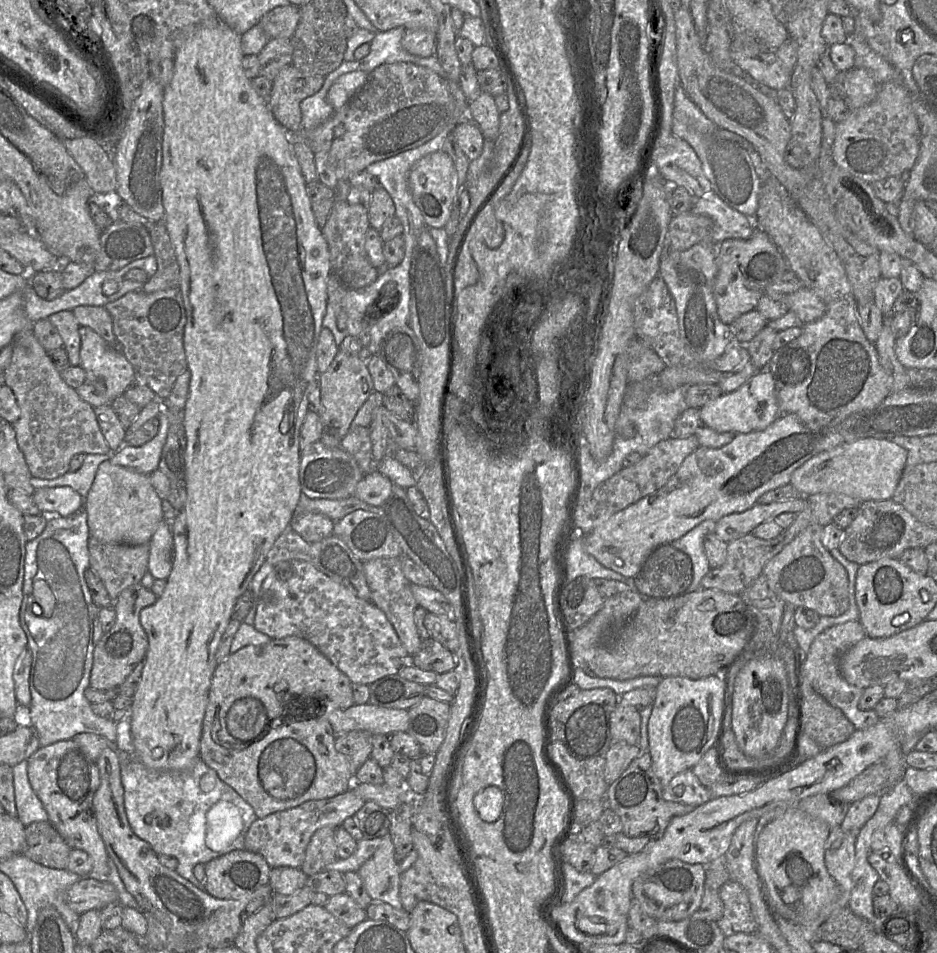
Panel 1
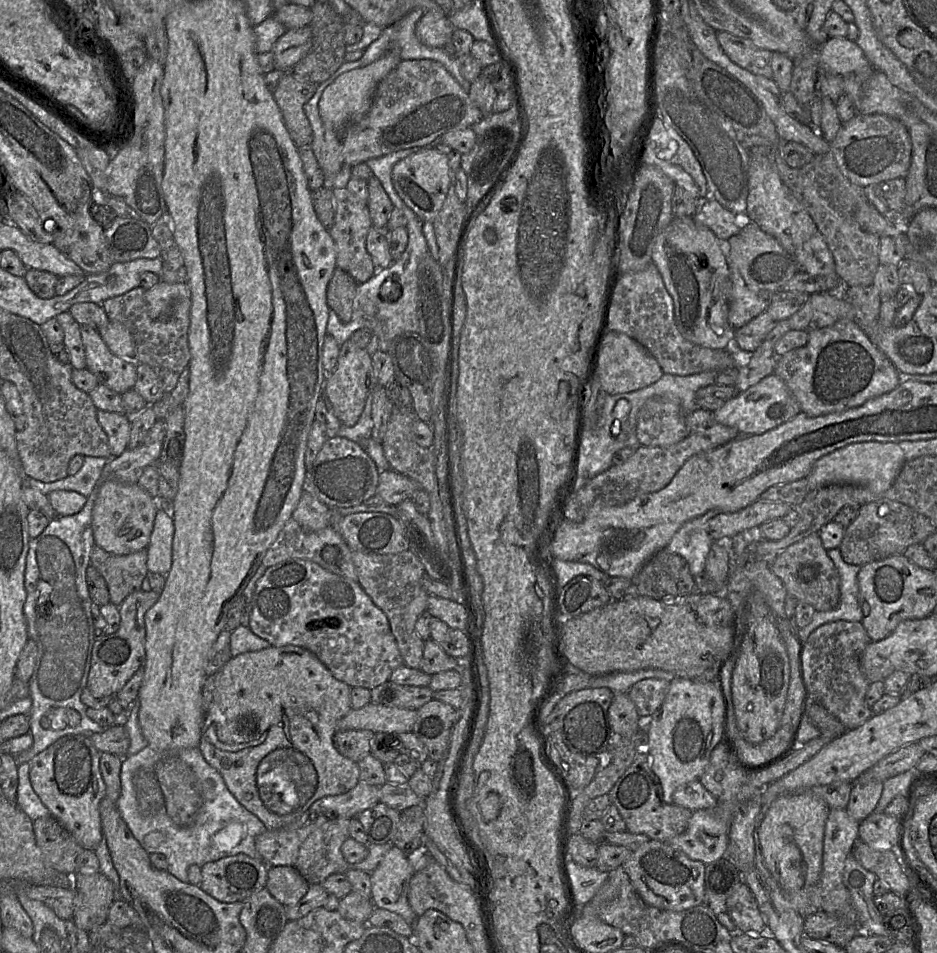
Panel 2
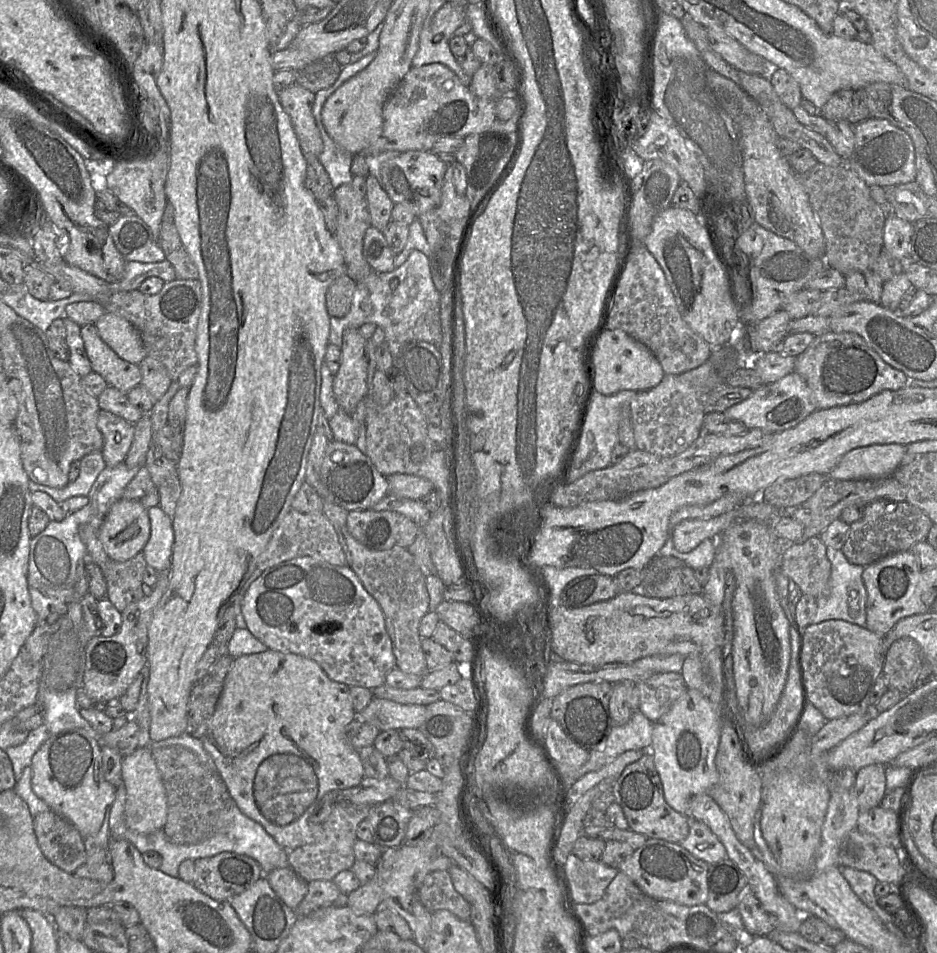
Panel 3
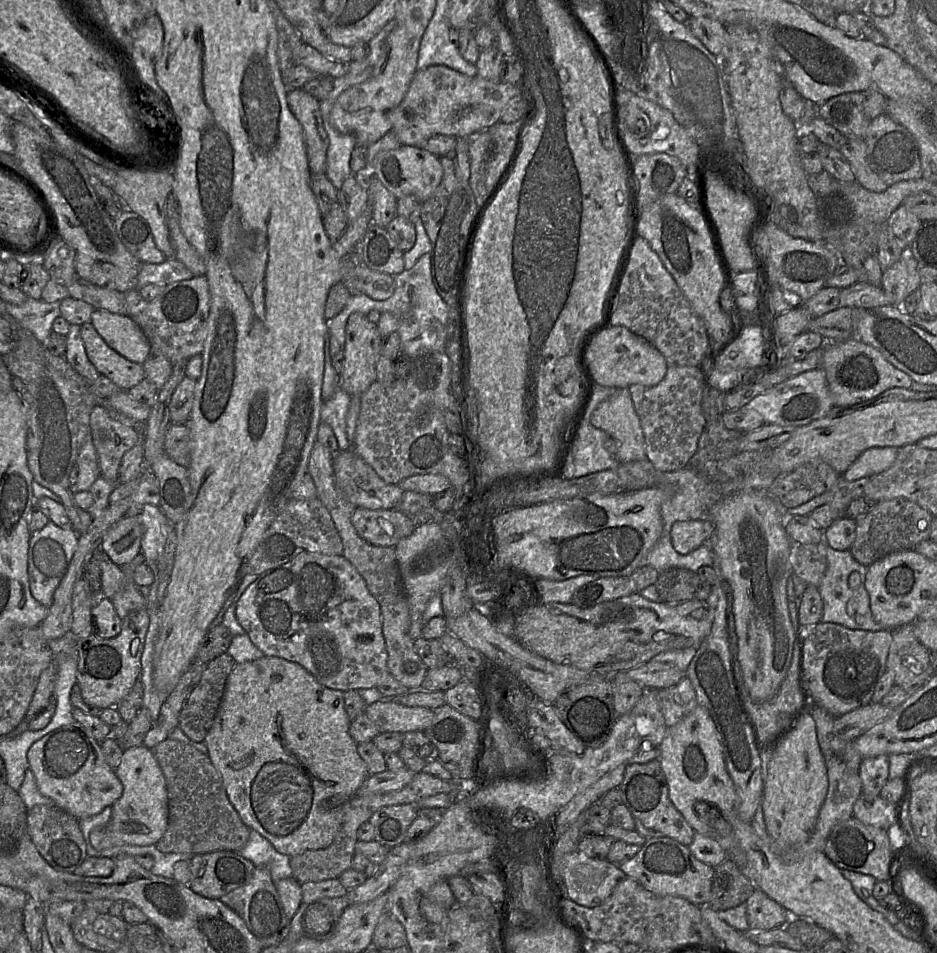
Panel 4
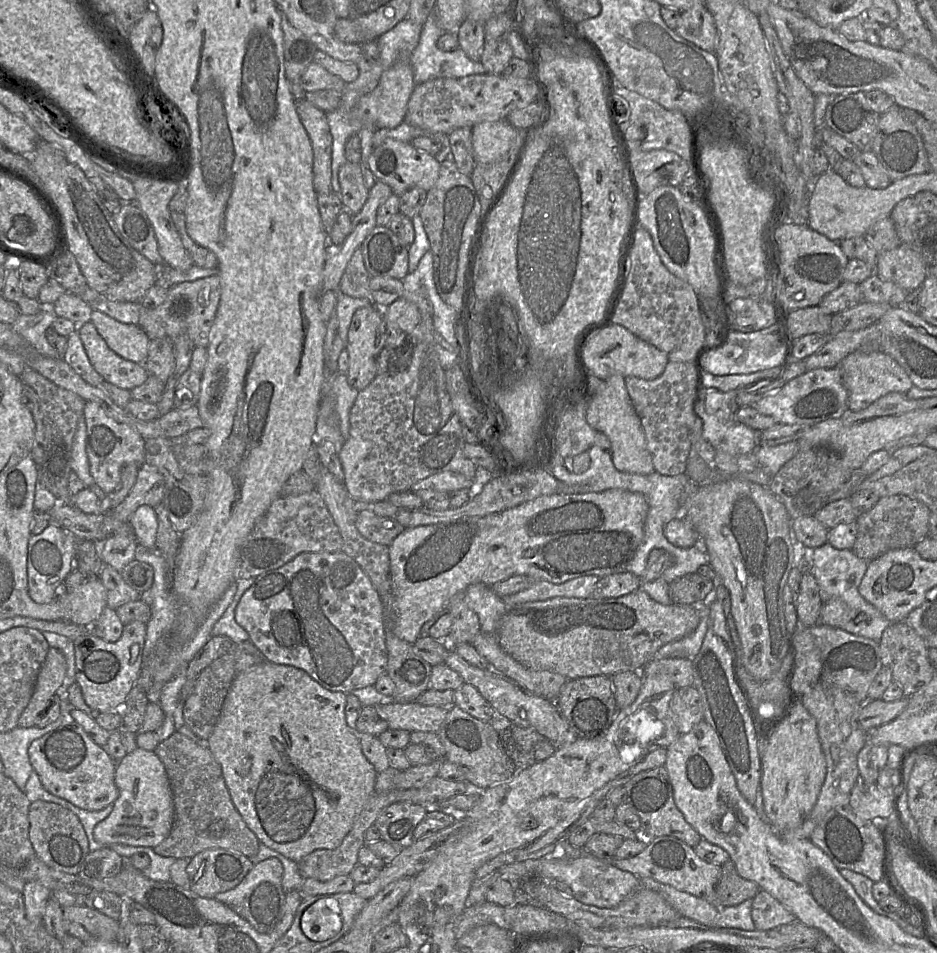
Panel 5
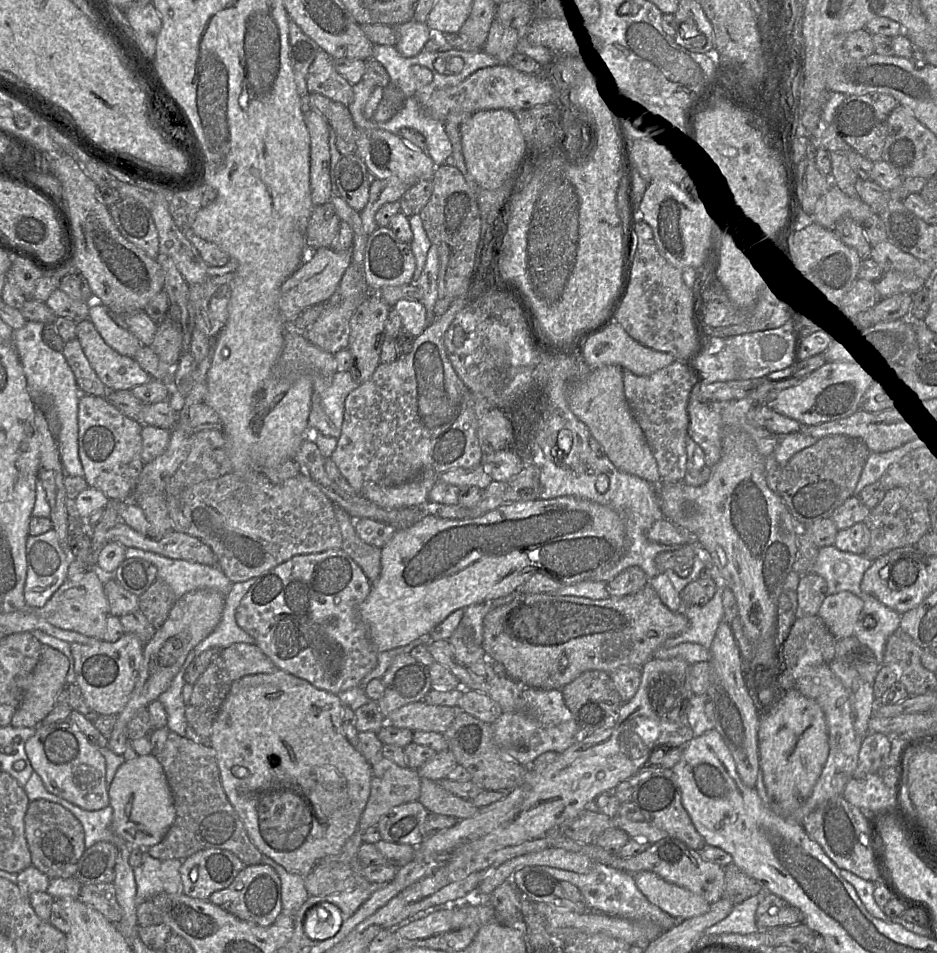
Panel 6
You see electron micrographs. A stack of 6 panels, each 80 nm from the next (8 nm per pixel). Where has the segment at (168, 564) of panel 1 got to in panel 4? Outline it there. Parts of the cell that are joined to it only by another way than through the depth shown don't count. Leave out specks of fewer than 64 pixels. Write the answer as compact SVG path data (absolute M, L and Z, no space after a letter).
M151 504L144 505L137 517L144 530L140 553L145 560L157 562L164 550L169 520L159 506Z

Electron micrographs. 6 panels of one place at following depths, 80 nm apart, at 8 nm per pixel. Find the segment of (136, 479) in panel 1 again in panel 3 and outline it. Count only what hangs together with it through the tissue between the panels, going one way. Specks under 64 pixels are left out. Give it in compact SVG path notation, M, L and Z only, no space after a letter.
M120 498L105 517L99 539L111 560L124 562L142 552L150 533L148 509L139 500Z

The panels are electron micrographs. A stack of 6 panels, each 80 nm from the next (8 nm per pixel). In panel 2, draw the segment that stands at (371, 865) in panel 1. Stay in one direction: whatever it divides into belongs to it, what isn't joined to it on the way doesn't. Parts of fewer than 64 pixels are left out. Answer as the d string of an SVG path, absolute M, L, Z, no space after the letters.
M394 845L370 873L371 900L374 907L395 912L413 926L418 916L408 902L408 889L414 873L407 855Z

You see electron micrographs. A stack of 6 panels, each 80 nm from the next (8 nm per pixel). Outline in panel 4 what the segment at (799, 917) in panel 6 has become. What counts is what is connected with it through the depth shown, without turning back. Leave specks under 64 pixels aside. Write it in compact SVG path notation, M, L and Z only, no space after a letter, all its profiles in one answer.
M756 888L746 901L747 921L752 930L772 930L785 927L790 920L789 912Z

